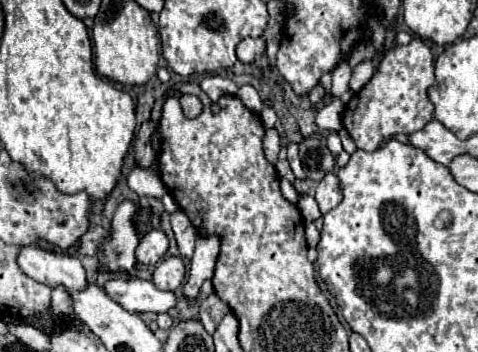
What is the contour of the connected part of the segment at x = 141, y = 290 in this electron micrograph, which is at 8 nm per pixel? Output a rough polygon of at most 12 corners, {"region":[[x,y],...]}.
{"region":[[112,278],[104,292],[128,312],[168,312],[176,294],[140,278]]}

